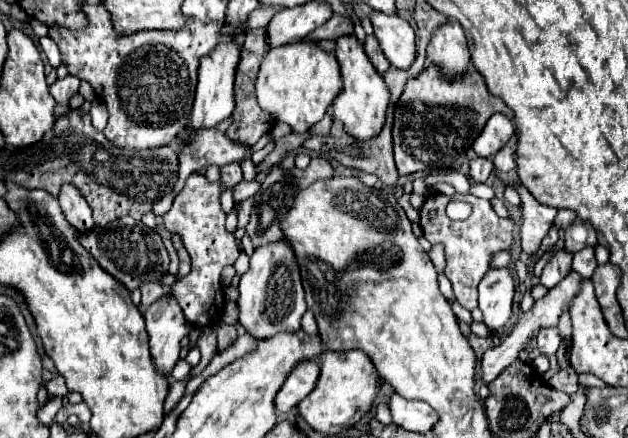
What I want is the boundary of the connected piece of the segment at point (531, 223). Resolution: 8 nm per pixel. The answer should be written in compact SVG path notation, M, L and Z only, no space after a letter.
M514 182L516 192L520 194L520 206L522 206L522 224L520 224L520 244L522 250L528 254L534 254L540 246L540 240L548 234L554 218L556 218L556 208L546 206L538 202L520 182Z

